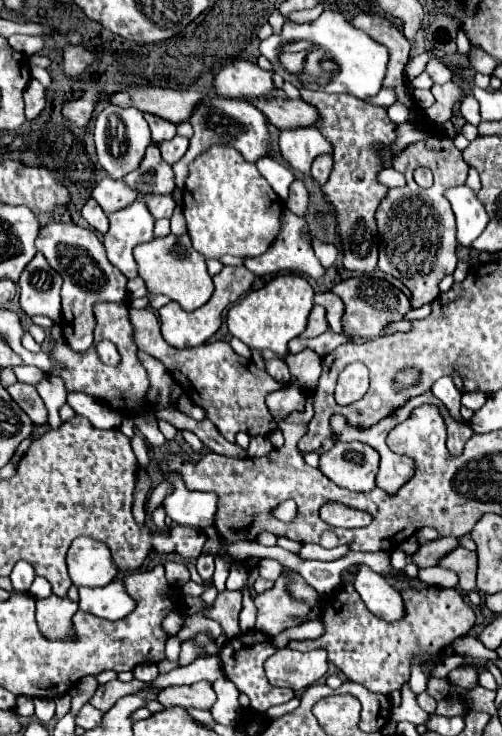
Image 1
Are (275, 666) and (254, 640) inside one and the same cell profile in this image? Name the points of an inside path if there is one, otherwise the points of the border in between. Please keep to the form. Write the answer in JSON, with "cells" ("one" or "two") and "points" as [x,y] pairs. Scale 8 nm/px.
{"cells":"two","points":[[278,649],[275,654],[267,658],[267,661],[264,663],[264,671],[273,686],[291,688],[295,692]]}

